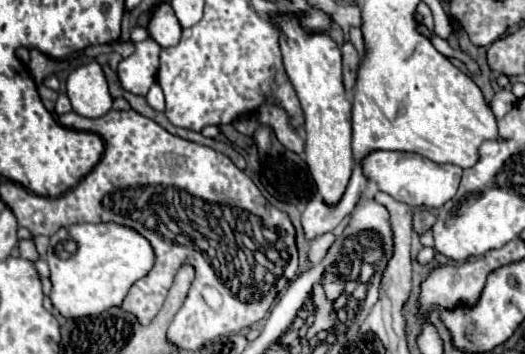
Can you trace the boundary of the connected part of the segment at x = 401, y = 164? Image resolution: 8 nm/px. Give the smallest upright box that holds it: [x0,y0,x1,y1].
[362,149,462,209]

